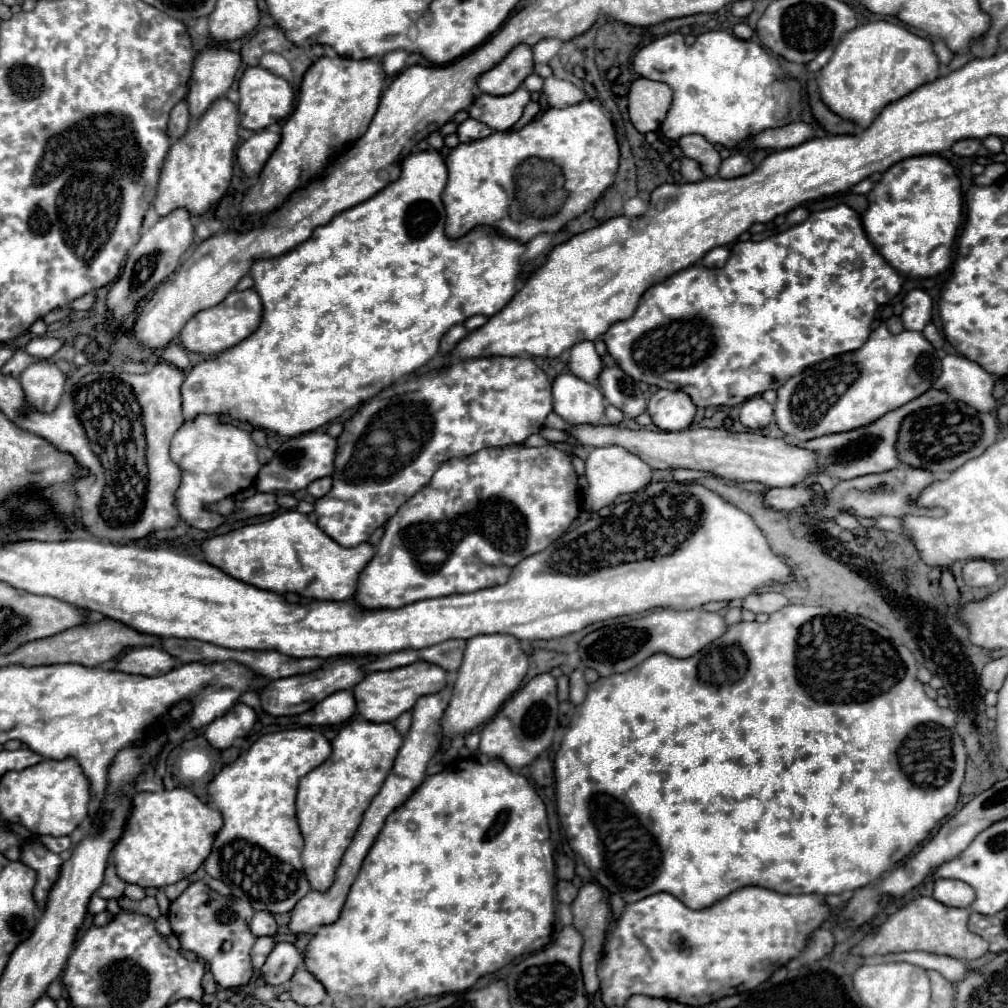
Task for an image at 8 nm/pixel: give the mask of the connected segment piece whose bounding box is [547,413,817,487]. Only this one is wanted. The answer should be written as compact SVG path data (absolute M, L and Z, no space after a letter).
M551 413L547 415L547 425L553 429L565 431L569 437L575 437L585 447L605 447L621 445L623 449L639 455L651 469L695 469L709 471L721 479L731 481L757 481L767 487L791 487L815 475L815 451L807 451L789 439L773 439L753 431L733 433L727 429L683 429L683 431L651 431L651 429L627 429L615 425L571 425L563 417Z

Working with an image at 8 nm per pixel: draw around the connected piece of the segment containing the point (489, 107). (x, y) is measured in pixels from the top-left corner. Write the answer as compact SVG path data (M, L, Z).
M519 87L517 91L501 97L481 95L479 99L473 101L471 117L487 123L495 131L507 131L519 121L529 101L531 101L531 93L525 87Z

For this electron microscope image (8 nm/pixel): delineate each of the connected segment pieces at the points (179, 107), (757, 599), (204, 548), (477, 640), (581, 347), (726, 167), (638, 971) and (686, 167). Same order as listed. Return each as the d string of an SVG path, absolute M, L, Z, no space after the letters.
M179 101L173 111L171 111L171 119L169 119L169 137L171 139L179 139L185 135L189 127L189 111L187 111L187 103Z
M773 591L757 593L757 595L753 593L753 595L743 599L743 607L741 609L749 609L753 613L769 613L771 615L771 613L783 609L787 603L789 603L789 599L785 595L781 595L781 593L773 593Z
M299 511L279 513L269 521L211 537L201 545L201 557L205 561L239 581L275 593L293 591L323 601L345 601L353 597L359 575L373 555L375 547L369 543L361 543L353 551L341 547Z
M477 635L469 639L463 663L457 671L453 697L441 719L443 749L449 747L455 735L467 735L489 721L499 711L503 701L519 689L527 667L527 655L523 653L519 639L511 635Z
M581 341L571 347L569 369L573 375L581 377L587 383L597 383L597 375L603 369L603 361L595 351L593 341Z
M733 153L729 155L721 167L719 167L719 177L723 179L735 179L735 177L743 177L743 175L749 175L753 171L753 163L751 159L745 155L745 153Z
M747 885L705 909L689 909L671 893L655 893L625 907L599 961L603 1003L623 1005L631 995L661 997L683 1005L707 1005L727 995L739 995L765 983L773 969L797 957L807 937L829 917L829 907L817 895L781 895L765 887Z
M683 157L683 161L681 161L681 175L687 183L697 183L697 181L705 179L699 163L695 163L693 159L687 159L687 157Z

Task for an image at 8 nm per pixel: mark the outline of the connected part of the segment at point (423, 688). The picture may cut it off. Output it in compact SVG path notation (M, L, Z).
M417 661L405 667L397 667L391 671L373 671L365 673L363 681L359 681L351 691L355 697L355 707L357 711L367 719L375 723L385 723L385 721L395 721L401 713L413 709L415 701L421 695L437 693L445 687L447 673L441 667L435 667L427 661Z

